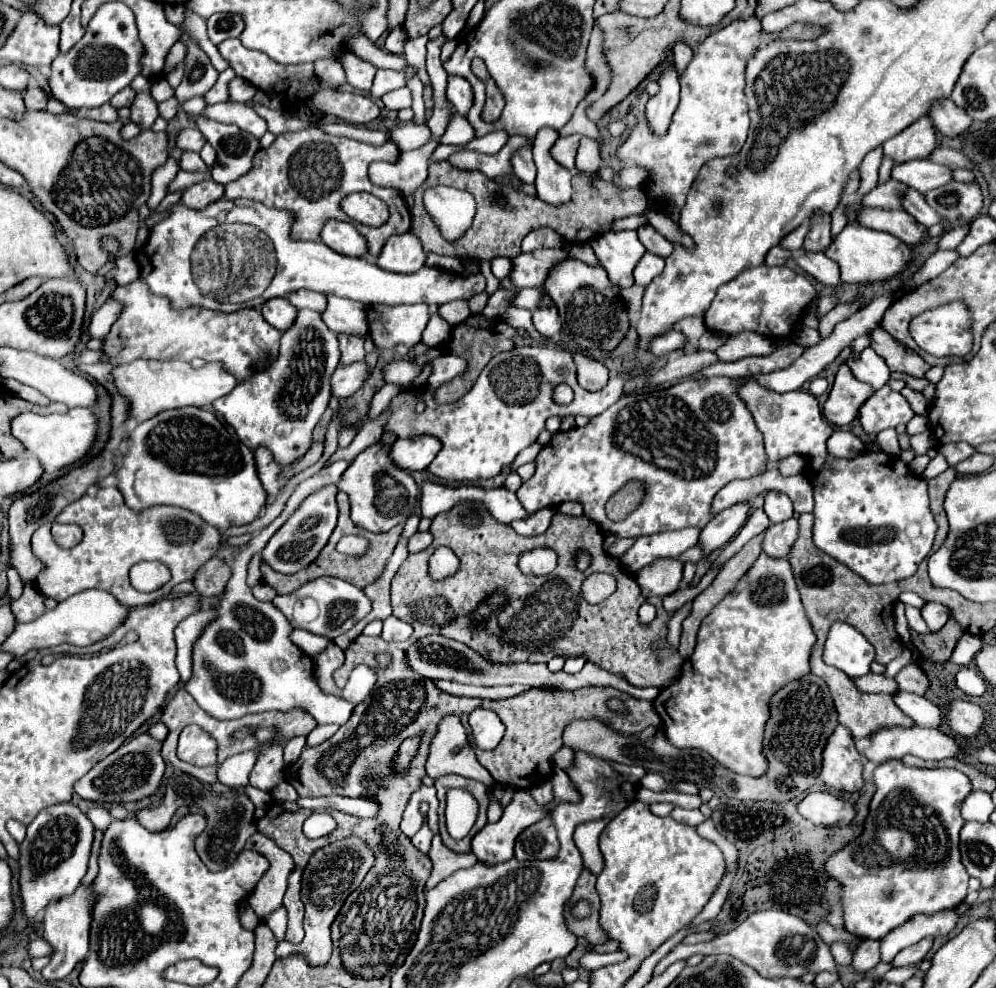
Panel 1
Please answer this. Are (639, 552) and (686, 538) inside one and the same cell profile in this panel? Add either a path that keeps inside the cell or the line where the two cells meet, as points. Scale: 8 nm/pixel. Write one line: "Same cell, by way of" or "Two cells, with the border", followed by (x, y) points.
Same cell, by way of (673, 543)

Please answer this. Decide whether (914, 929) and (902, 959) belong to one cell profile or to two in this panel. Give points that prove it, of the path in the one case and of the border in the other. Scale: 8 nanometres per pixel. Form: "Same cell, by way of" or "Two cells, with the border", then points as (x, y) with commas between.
Two cells, with the border (890, 964), (902, 949), (919, 943), (924, 937), (932, 936), (934, 938)

